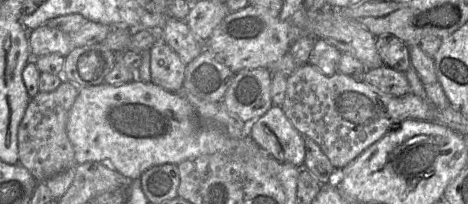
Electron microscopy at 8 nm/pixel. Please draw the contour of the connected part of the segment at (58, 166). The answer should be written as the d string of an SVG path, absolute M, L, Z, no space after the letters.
M63 80L52 92L38 92L29 100L18 127L18 163L25 167L37 182L45 182L68 169L75 169L73 146L67 135L69 111L77 98L79 88Z

